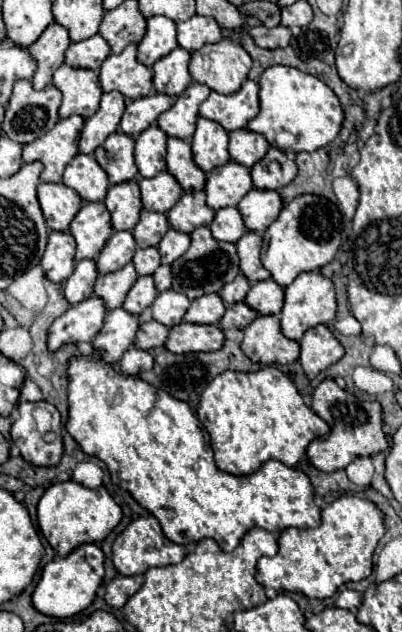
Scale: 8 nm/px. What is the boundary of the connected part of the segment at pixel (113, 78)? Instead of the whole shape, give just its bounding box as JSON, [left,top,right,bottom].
[99,45,151,101]

